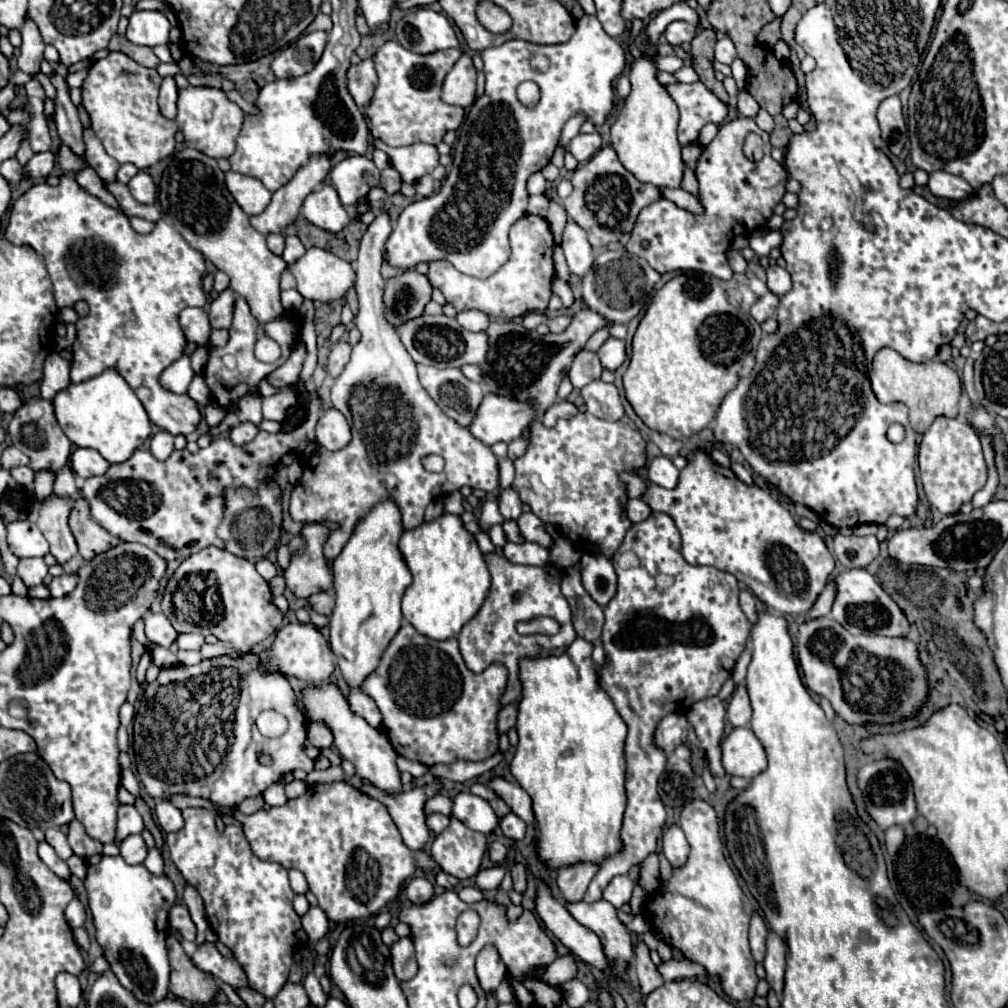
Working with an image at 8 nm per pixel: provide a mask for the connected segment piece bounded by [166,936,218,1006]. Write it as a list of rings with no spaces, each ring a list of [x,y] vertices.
[[[172,936],[166,940],[168,958],[170,958],[170,992],[176,998],[188,1000],[192,1004],[210,1004],[218,992],[214,976],[198,970],[190,958],[184,954],[180,942]]]

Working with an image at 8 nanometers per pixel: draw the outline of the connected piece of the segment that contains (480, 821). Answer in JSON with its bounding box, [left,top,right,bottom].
[452,792,498,834]

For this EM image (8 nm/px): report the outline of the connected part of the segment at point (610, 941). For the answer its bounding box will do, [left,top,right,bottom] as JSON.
[566,900,634,976]

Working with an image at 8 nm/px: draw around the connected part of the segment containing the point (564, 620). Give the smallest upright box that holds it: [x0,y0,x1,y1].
[458,552,576,706]

